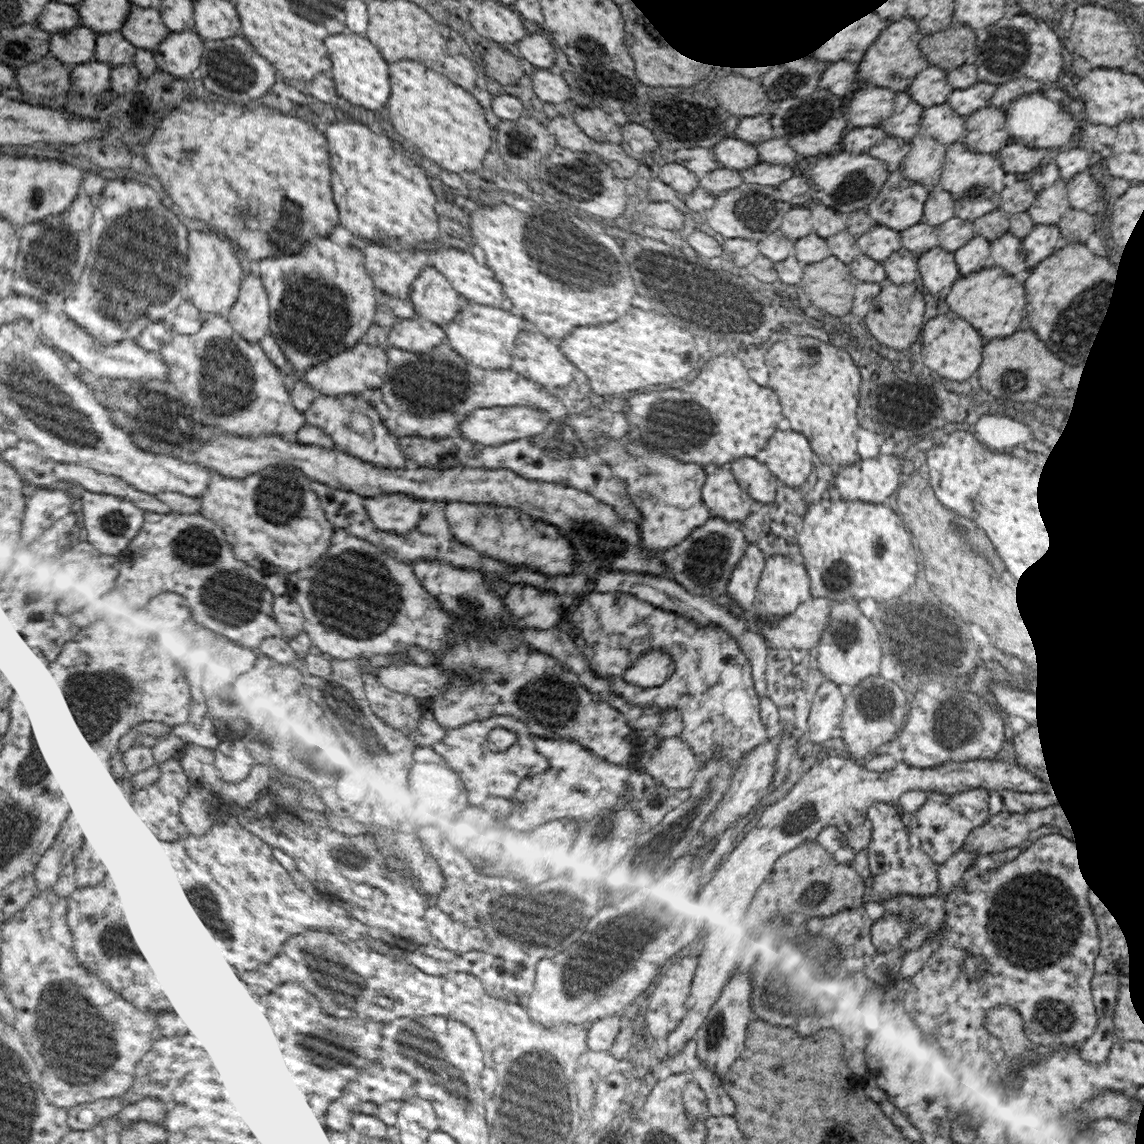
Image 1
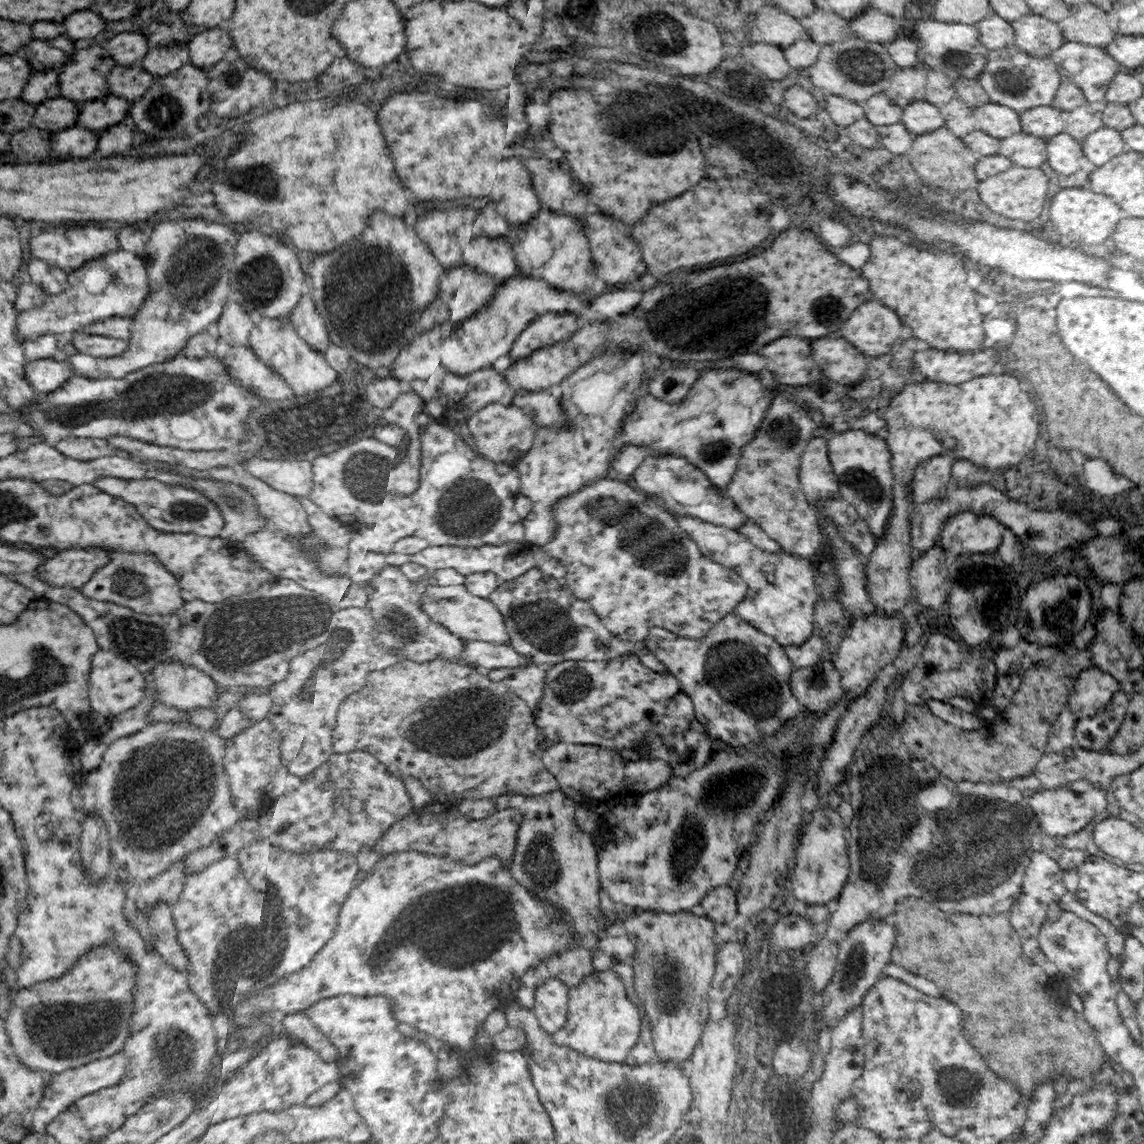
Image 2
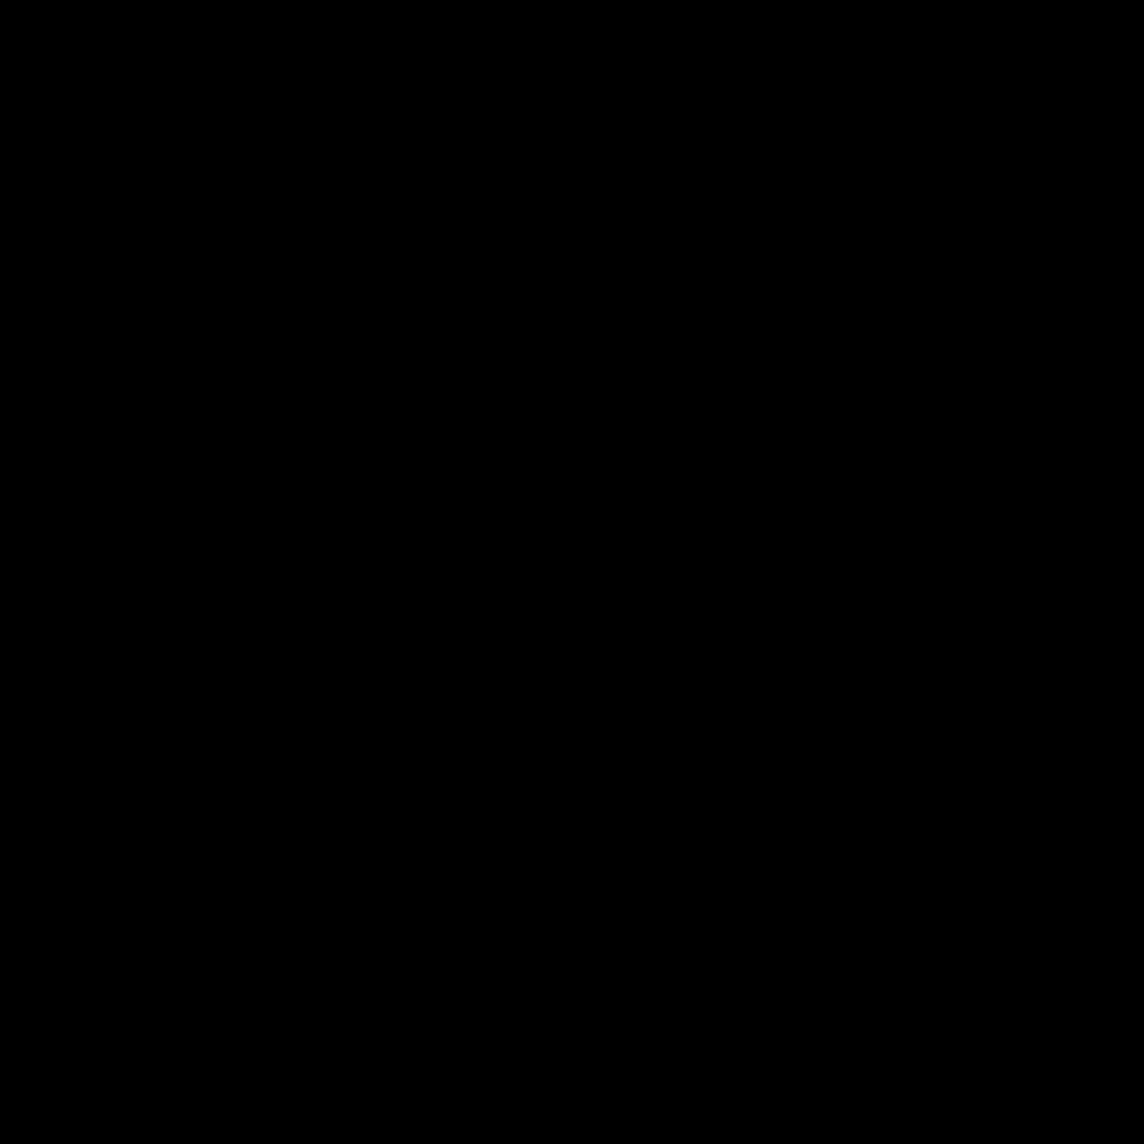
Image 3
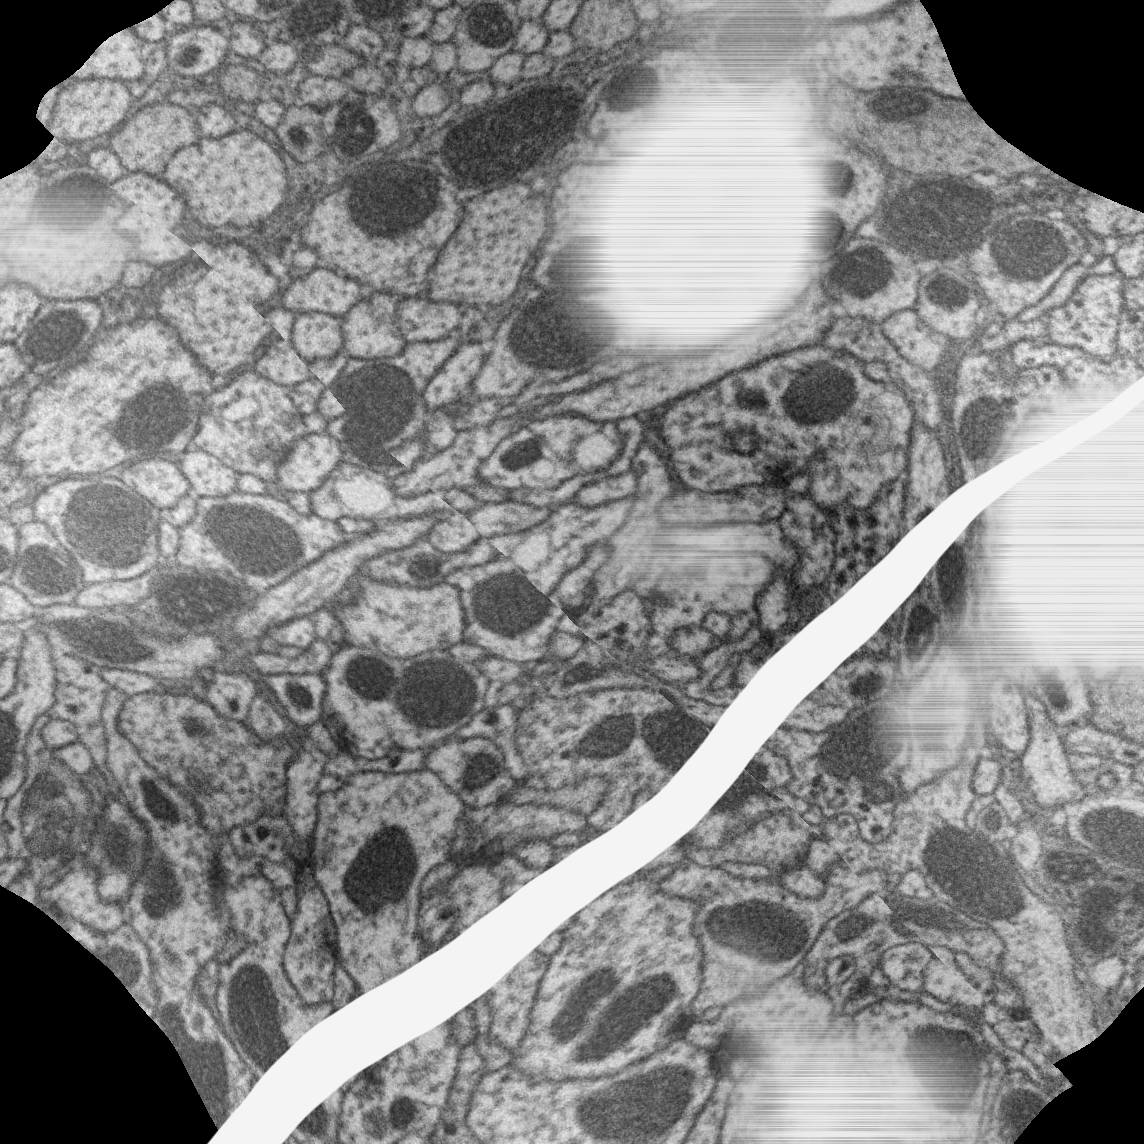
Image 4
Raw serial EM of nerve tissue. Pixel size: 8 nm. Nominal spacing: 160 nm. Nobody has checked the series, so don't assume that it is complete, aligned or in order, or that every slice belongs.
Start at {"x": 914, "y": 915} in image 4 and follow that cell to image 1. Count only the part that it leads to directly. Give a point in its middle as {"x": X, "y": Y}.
{"x": 442, "y": 1060}

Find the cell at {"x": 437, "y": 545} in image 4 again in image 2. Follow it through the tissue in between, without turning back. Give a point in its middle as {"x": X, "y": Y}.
{"x": 505, "y": 435}

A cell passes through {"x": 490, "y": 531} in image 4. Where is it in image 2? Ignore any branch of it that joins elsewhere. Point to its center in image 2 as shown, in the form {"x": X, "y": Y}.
{"x": 627, "y": 558}

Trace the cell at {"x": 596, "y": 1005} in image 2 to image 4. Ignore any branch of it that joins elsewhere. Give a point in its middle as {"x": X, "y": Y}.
{"x": 950, "y": 981}

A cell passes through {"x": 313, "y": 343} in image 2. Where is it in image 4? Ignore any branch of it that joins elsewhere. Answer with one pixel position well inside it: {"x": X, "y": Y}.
{"x": 208, "y": 475}

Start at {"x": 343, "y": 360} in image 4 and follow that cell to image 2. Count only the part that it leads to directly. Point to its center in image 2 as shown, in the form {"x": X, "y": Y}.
{"x": 496, "y": 258}

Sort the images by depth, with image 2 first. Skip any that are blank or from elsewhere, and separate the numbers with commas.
2, 1, 4

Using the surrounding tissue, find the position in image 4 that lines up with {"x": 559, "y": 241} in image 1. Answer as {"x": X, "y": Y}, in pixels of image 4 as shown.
{"x": 377, "y": 203}

